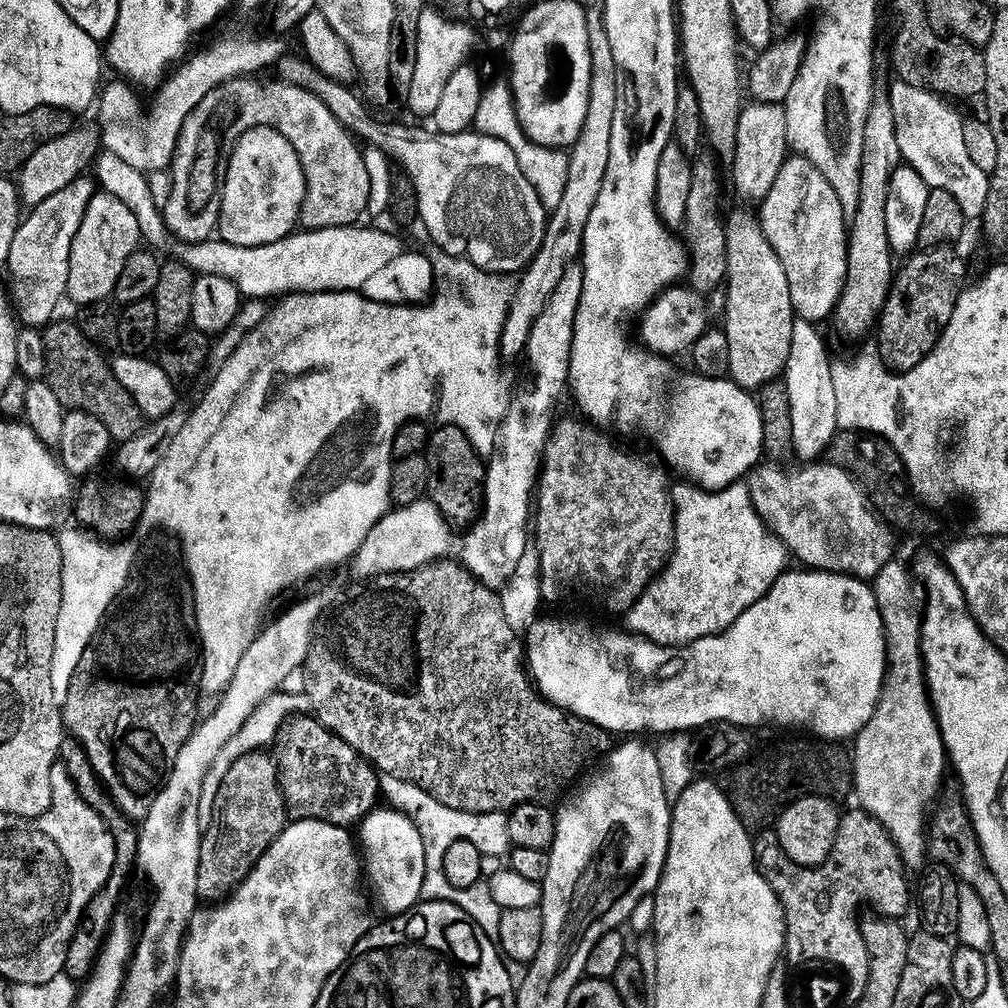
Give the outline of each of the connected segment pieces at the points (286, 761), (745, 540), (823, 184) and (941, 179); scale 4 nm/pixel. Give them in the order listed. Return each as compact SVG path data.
M296 728L293 732L285 731L282 736L284 745L278 755L280 769L280 788L284 792L284 805L288 807L289 817L298 820L325 820L327 824L352 826L365 815L366 807L360 801L360 780L356 777L358 757L349 744L344 743L326 728Z
M691 482L676 484L672 490L676 517L676 547L663 572L640 596L639 602L626 614L627 631L650 644L679 649L707 636L717 636L736 621L747 608L754 606L786 571L786 549L754 515L743 487L724 489L724 508L720 508L720 492L705 492Z
M799 154L789 155L782 170L778 170L778 178L770 186L770 194L759 205L758 219L764 229L766 238L782 262L782 270L786 272L786 282L790 284L792 311L799 319L821 322L833 315L836 304L840 300L847 276L848 243L846 241L846 213L838 202L834 190L813 164Z
M896 82L893 85L886 104L895 126L894 141L897 153L902 154L905 159L903 161L915 169L931 191L950 194L954 197L965 219L981 219L988 195L991 194L991 179L980 167L974 166L972 159L968 156L964 136L965 121L941 97L936 97L930 92L922 91L920 88L912 87L909 84Z

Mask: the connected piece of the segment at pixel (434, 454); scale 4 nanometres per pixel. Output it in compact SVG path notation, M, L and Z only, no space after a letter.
M437 427L436 432L428 440L428 445L422 451L422 459L428 468L428 482L426 485L427 499L449 522L455 520L469 521L478 512L478 487L482 482L482 460L472 449L472 444L457 428Z

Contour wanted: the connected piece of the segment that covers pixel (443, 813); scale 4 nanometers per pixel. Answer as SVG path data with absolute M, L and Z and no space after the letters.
M381 775L380 790L385 800L393 809L411 817L417 826L422 844L424 844L426 865L436 868L441 865L441 859L447 848L458 842L466 842L480 852L491 852L494 856L505 857L511 849L509 842L509 824L505 813L491 812L486 815L474 815L470 812L454 811L442 806L440 802L426 793L417 784L408 783L394 776Z

